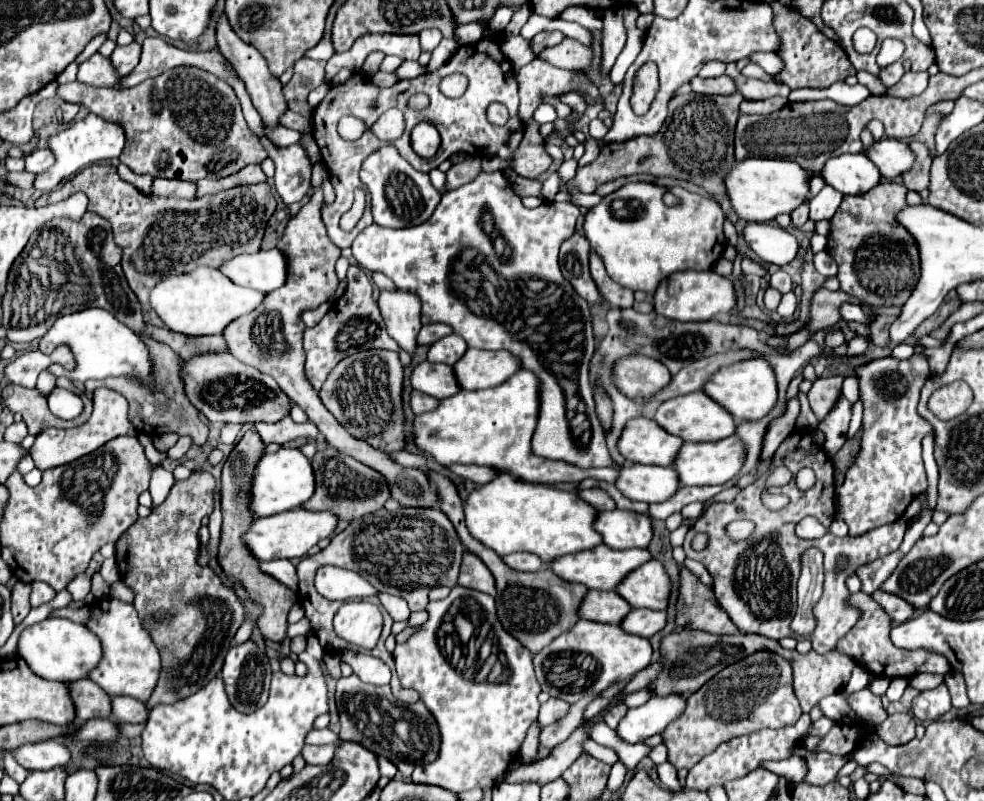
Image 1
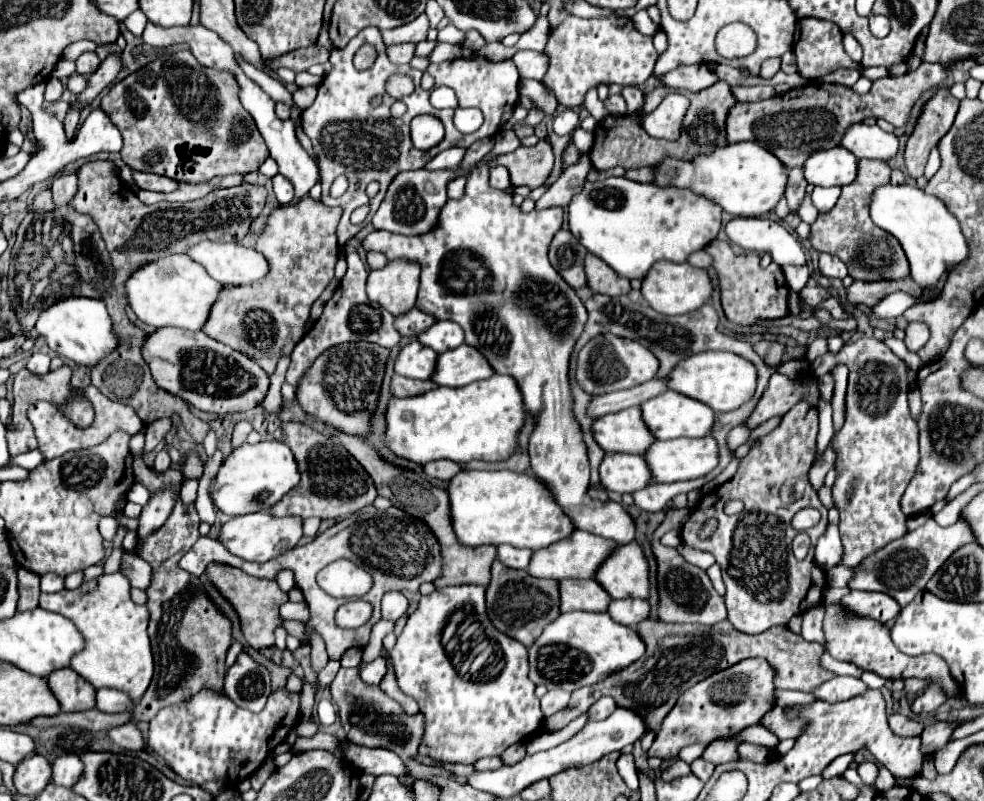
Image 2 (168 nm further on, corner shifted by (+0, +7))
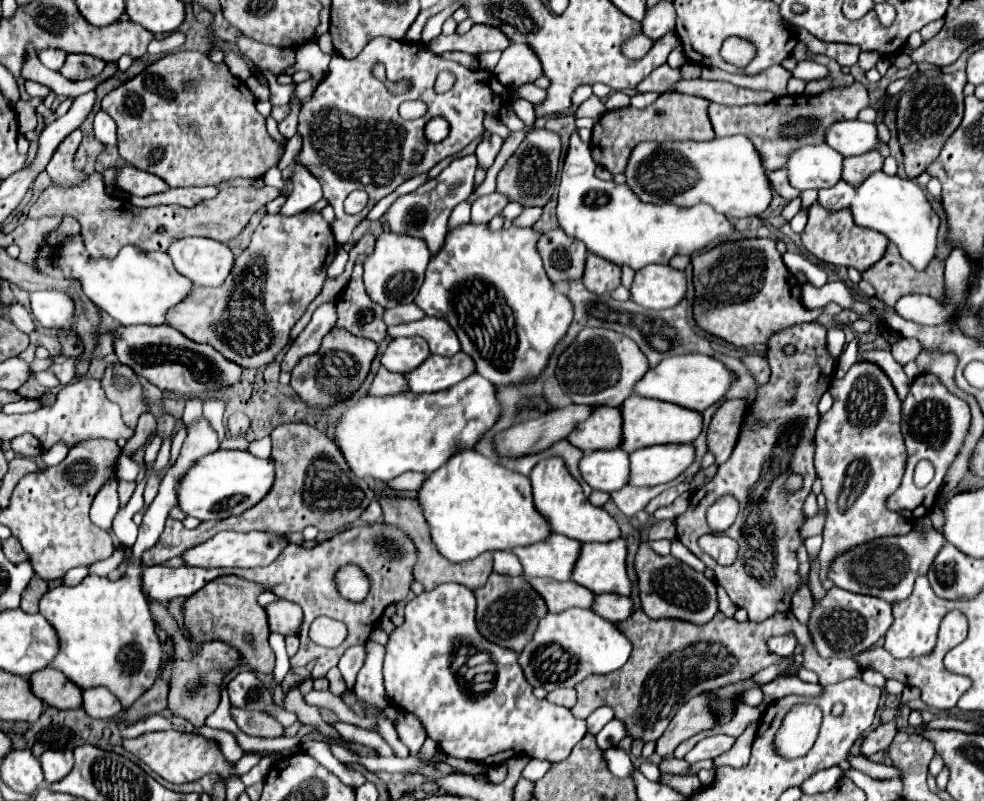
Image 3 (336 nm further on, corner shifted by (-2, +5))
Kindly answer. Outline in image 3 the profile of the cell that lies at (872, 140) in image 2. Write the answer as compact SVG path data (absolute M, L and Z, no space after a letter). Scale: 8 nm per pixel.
M846 120L828 126L828 134L824 134L824 142L842 156L858 156L876 150L876 144L880 140L874 124L860 120Z

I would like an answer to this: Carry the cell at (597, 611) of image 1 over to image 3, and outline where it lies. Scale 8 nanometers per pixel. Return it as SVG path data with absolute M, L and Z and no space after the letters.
M524 576L524 580L530 582L532 588L536 588L536 592L540 592L540 596L548 606L548 612L562 612L574 606L590 608L594 602L594 594L572 580L558 582L552 578L528 578L528 576Z

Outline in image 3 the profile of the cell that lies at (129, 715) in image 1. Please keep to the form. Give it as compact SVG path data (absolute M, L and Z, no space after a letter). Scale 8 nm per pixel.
M102 686L82 690L82 708L96 720L112 720L122 710L120 702L110 694L108 688Z

